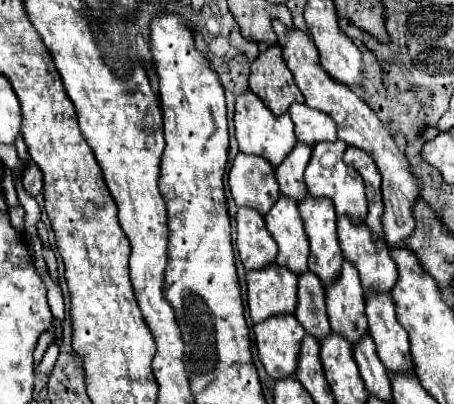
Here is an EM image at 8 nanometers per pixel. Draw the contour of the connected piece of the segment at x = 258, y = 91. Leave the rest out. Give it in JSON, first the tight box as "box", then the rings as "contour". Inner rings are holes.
{"box":[250,45,304,115],"contour":[[[278,45],[268,47],[250,67],[250,91],[274,113],[284,115],[292,103],[304,103]]]}

